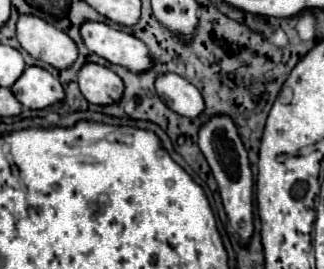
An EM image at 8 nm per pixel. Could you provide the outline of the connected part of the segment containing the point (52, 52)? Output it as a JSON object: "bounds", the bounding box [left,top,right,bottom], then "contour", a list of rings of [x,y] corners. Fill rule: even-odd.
{"bounds":[17,17,79,71],"contour":[[[19,17],[17,41],[31,57],[61,71],[69,69],[79,57],[75,41],[39,17]]]}

